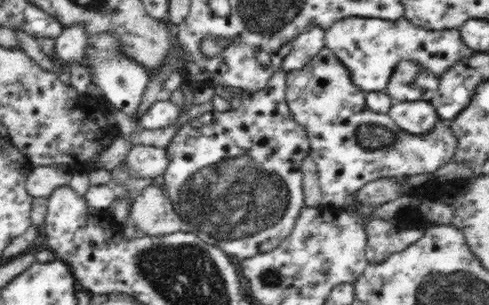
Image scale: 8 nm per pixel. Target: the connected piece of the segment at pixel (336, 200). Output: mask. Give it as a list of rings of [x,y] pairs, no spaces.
[[[326,47],[304,67],[286,73],[284,96],[287,97],[288,108],[295,120],[307,130],[308,143],[311,145],[309,156],[314,160],[319,173],[322,194],[320,205],[341,207],[344,193],[356,195],[361,186],[377,178],[434,173],[452,160],[456,145],[459,144],[447,121],[437,122],[432,130],[422,135],[409,134],[401,130],[389,114],[371,111],[367,107],[365,92],[353,84],[345,65]]]

